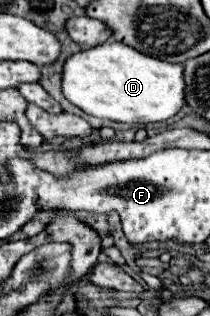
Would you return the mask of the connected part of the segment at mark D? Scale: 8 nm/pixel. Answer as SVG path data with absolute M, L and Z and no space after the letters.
M108 40L106 44L76 52L74 56L66 58L62 66L62 94L78 106L82 112L96 116L96 118L108 118L116 122L126 124L150 124L150 122L164 122L172 118L182 106L184 106L184 80L182 80L182 64L170 64L156 58L150 58L130 46L124 46L122 42Z

